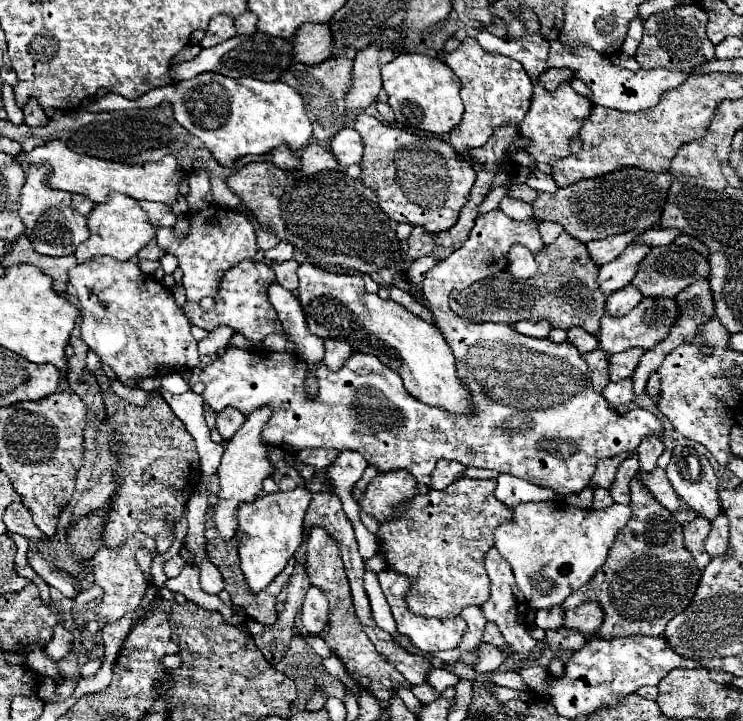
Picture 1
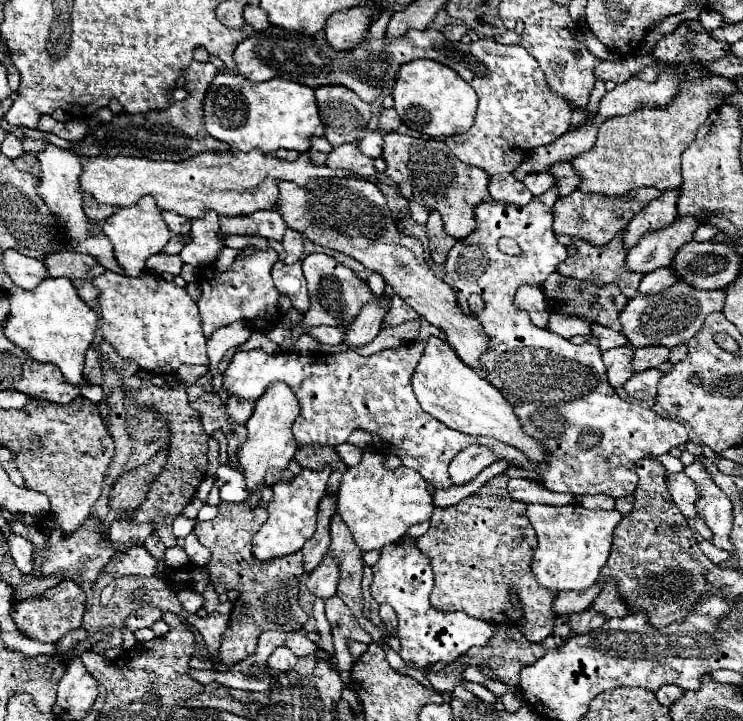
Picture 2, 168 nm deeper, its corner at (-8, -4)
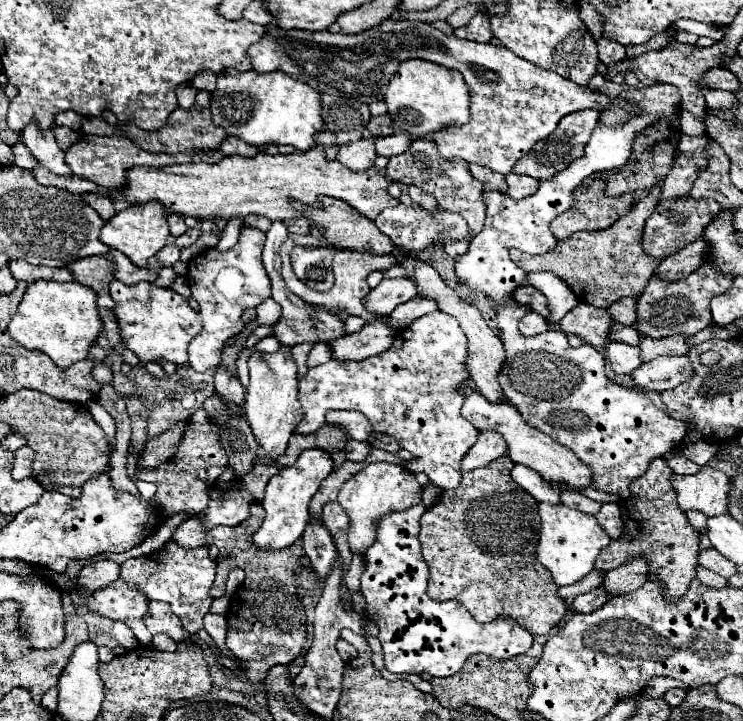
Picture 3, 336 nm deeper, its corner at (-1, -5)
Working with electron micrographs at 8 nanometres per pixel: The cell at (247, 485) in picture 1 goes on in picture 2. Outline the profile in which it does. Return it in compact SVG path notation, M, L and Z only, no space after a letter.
M272 384L264 396L256 402L256 408L250 416L250 420L246 422L248 428L248 438L244 442L244 446L238 448L236 452L236 460L242 466L244 472L244 480L246 480L246 490L250 492L248 496L248 504L250 506L258 506L260 502L260 488L264 486L264 474L268 468L276 468L276 470L284 470L288 466L288 462L294 458L296 452L296 440L292 436L292 422L296 420L296 414L300 414L300 406L296 396L292 394L292 390L284 384Z

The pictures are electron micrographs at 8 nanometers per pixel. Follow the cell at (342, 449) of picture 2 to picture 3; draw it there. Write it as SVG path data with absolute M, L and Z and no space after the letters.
M349 439L347 441L347 459L349 461L365 461L371 453L371 445L367 441L355 441L355 439Z

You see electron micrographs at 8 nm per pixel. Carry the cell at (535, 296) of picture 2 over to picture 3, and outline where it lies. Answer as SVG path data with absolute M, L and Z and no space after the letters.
M529 311L525 317L519 321L519 333L525 337L533 337L537 333L545 333L549 329L549 323L535 311Z

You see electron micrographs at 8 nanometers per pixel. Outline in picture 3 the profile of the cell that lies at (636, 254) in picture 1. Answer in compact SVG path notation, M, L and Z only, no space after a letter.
M689 195L681 199L665 199L665 203L659 203L653 211L653 215L645 223L643 231L643 251L651 257L665 259L667 255L675 255L685 245L693 243L699 235L703 235L705 227L721 213L721 207L715 199L689 199Z

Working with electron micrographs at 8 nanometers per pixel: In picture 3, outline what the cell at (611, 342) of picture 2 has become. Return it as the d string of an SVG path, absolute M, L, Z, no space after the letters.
M615 323L615 327L611 327L609 339L623 341L623 343L629 343L629 345L639 345L643 335L639 335L639 331L635 331L635 327L625 327L625 325Z

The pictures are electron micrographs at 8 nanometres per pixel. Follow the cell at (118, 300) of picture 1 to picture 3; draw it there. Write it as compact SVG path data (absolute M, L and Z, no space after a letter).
M113 281L109 285L109 293L117 307L113 309L119 327L121 337L141 363L157 361L159 357L179 365L187 367L187 347L191 339L201 331L201 315L191 309L189 301L175 293L173 289L161 289L153 283L137 283L137 285L123 285L121 281Z

